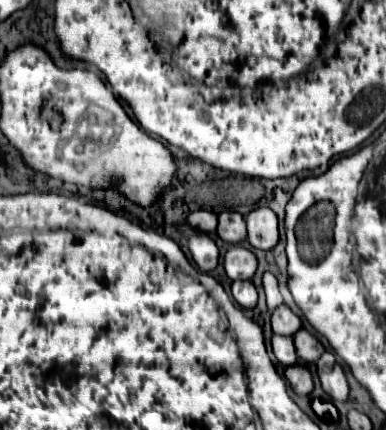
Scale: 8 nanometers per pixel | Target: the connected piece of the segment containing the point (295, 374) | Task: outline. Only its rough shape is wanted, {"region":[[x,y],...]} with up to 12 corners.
{"region":[[288,365],[286,381],[298,395],[314,389],[312,373],[306,365]]}

